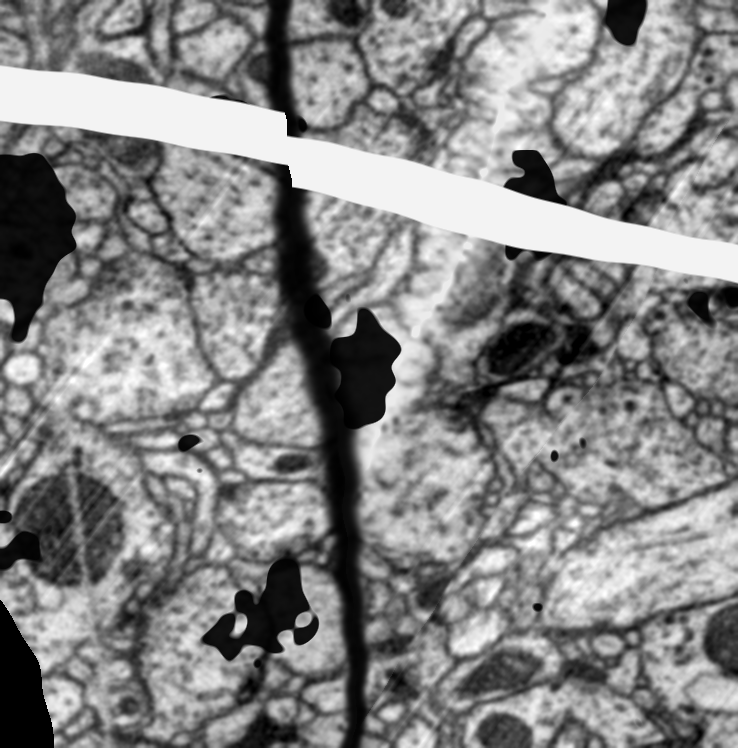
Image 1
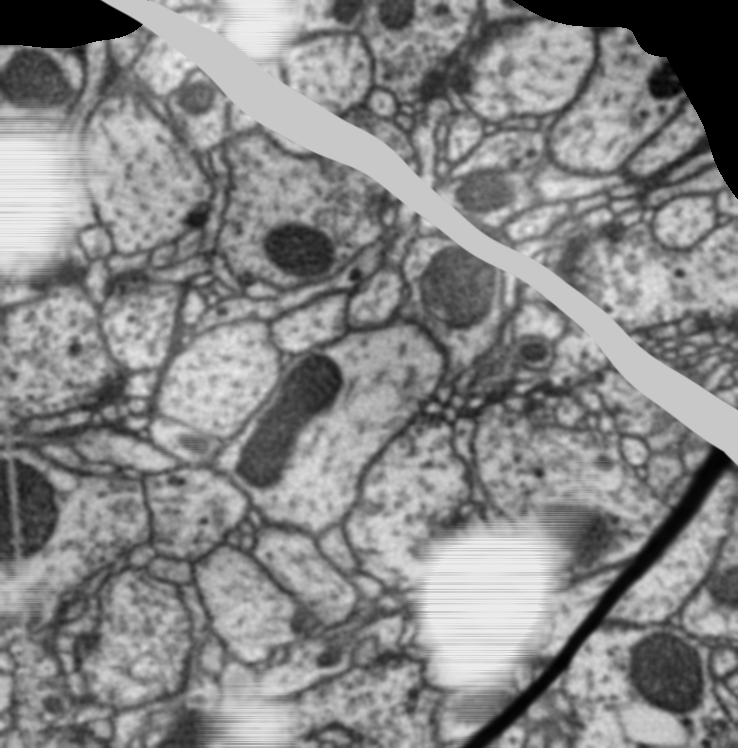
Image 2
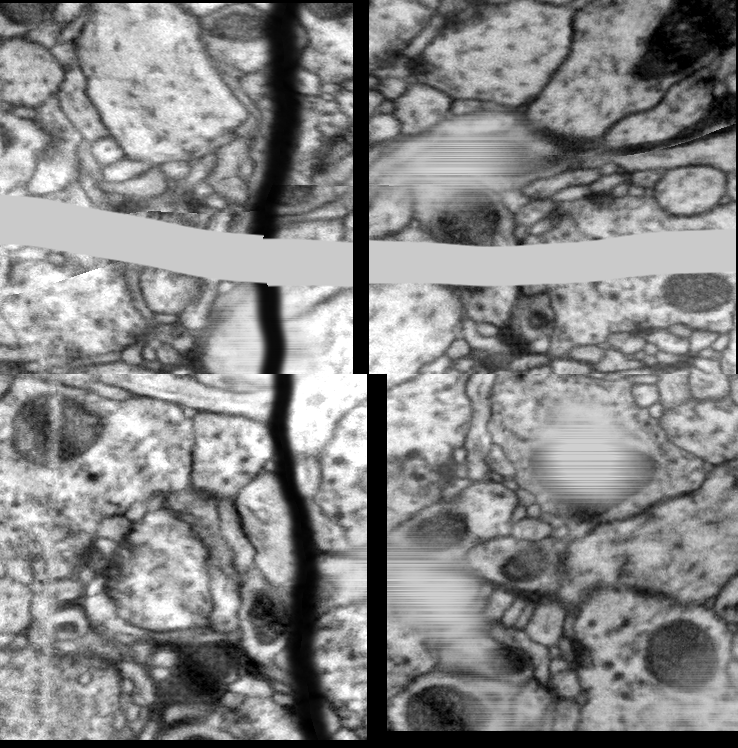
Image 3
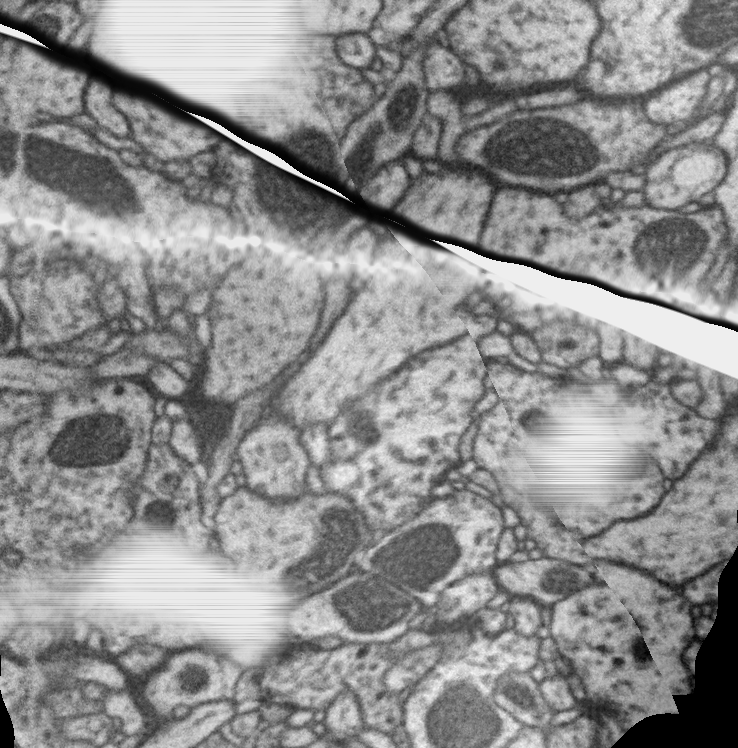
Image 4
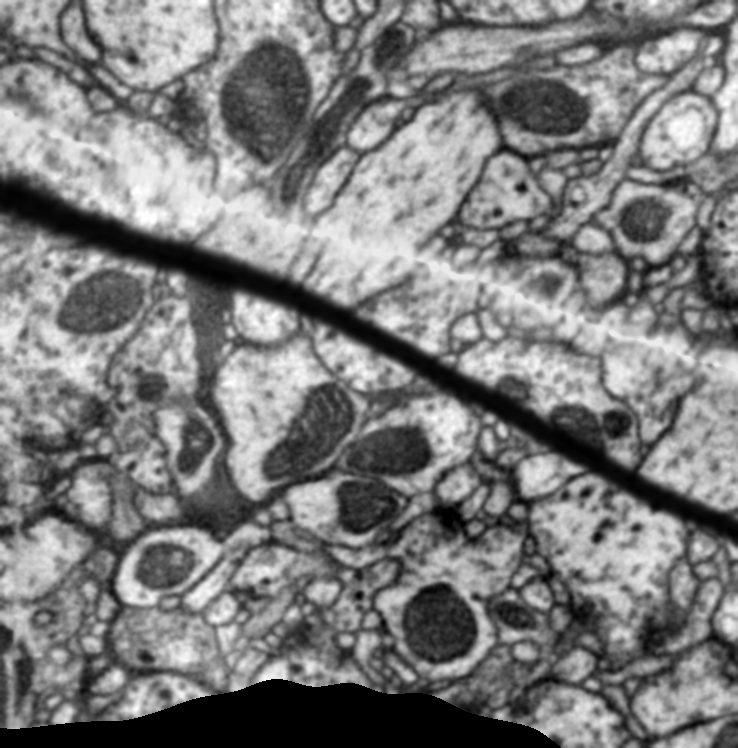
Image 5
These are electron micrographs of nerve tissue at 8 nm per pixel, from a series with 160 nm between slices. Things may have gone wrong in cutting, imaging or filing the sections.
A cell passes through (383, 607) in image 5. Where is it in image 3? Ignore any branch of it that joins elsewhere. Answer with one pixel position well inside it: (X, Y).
(446, 713)

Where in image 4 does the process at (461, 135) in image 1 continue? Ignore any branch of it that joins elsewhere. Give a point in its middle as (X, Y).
(444, 70)

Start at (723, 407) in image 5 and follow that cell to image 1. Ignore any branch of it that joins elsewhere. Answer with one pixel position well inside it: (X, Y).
(703, 551)

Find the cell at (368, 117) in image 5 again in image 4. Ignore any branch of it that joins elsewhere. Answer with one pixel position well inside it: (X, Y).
(385, 190)

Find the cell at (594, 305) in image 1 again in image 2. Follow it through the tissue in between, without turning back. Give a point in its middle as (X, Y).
(532, 319)

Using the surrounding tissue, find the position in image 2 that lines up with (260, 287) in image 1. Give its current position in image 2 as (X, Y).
(170, 287)

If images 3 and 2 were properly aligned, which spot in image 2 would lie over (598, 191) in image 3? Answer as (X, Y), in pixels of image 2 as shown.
(597, 222)

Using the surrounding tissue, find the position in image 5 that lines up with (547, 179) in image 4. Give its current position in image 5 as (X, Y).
(534, 136)

